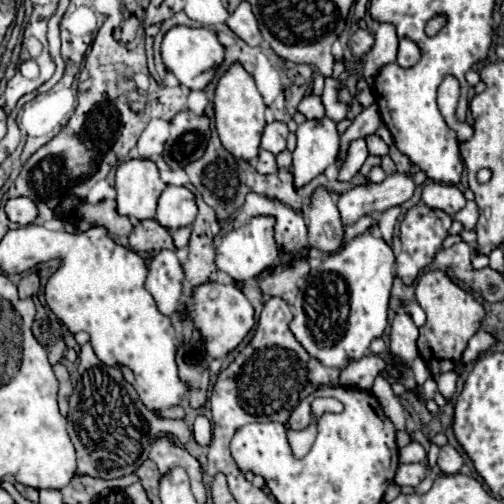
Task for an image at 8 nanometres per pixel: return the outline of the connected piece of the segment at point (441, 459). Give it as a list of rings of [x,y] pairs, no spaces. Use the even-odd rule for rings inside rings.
[[[442,446],[438,454],[438,468],[442,474],[456,474],[462,466],[462,456],[452,446]]]

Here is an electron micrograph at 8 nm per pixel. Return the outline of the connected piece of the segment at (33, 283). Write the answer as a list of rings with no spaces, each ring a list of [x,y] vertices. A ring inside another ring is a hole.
[[[30,272],[28,276],[24,276],[24,278],[18,282],[18,292],[20,292],[20,298],[34,296],[34,294],[38,292],[38,286],[40,286],[38,274],[36,274],[36,272]]]

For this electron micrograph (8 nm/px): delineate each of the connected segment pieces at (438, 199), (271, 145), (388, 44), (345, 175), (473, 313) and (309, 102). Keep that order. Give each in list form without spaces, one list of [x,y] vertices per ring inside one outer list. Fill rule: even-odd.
[[[428,182],[426,188],[422,190],[422,202],[430,208],[438,208],[454,216],[460,208],[464,208],[466,198],[456,186],[440,184],[440,182]]]
[[[284,122],[266,124],[266,128],[262,132],[260,148],[268,150],[272,154],[280,154],[282,150],[286,150],[286,136],[288,136],[288,128]]]
[[[388,22],[380,24],[374,36],[376,36],[376,42],[364,58],[364,80],[372,90],[374,90],[374,76],[378,68],[388,62],[396,62],[396,52],[398,52],[398,34],[394,24],[388,24]]]
[[[354,140],[350,144],[350,150],[348,150],[348,158],[344,162],[344,168],[340,170],[338,174],[338,180],[340,182],[350,182],[354,178],[354,174],[362,168],[362,164],[366,162],[368,158],[368,146],[366,146],[366,140]]]
[[[430,270],[424,276],[420,276],[420,280],[416,284],[416,298],[418,298],[418,304],[424,308],[424,312],[428,314],[426,324],[420,328],[422,340],[418,342],[418,350],[424,356],[430,372],[436,378],[440,372],[456,368],[468,340],[480,330],[480,322],[484,318],[484,308],[480,302],[476,302],[472,298],[472,294],[458,288],[440,270]],[[430,348],[432,348],[432,354],[438,358],[438,364],[430,364]]]
[[[308,94],[308,96],[304,96],[297,109],[304,114],[308,120],[321,119],[322,116],[324,116],[322,96],[316,96],[316,94]]]

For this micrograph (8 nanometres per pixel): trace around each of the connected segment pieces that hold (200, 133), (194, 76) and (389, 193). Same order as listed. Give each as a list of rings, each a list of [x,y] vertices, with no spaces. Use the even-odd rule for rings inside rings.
[[[188,110],[178,112],[170,122],[170,136],[164,148],[164,160],[172,170],[186,168],[190,162],[202,158],[210,138],[210,120],[194,116]]]
[[[172,26],[162,38],[160,52],[166,68],[180,80],[182,86],[190,90],[202,90],[214,78],[216,68],[224,60],[224,46],[218,42],[216,32],[212,32],[210,28]]]
[[[392,174],[380,184],[362,184],[354,186],[352,190],[340,194],[338,200],[338,212],[344,226],[350,226],[358,222],[366,214],[384,212],[392,206],[398,206],[412,198],[414,194],[414,182],[410,176],[404,174]]]

